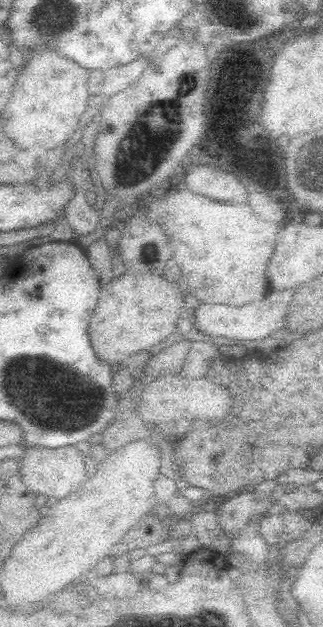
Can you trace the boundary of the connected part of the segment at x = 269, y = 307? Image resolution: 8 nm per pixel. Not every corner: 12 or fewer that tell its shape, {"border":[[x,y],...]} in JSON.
{"border":[[297,290],[243,308],[199,306],[211,336],[263,340],[287,326]]}

